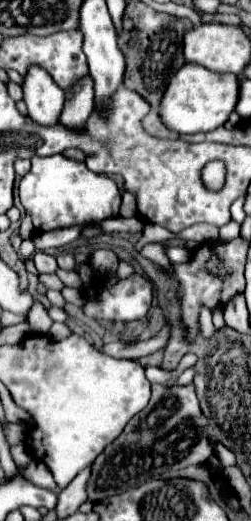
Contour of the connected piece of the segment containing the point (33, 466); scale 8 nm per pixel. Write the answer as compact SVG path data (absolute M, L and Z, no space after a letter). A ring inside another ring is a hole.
M33 459L33 461L31 461L29 465L25 465L25 467L19 467L19 475L23 475L25 479L29 479L31 483L35 483L35 485L39 485L39 487L47 487L47 489L59 493L59 487L55 485L51 471L45 467L45 463L41 463L41 461L37 461L37 459Z

